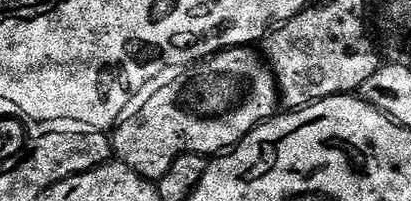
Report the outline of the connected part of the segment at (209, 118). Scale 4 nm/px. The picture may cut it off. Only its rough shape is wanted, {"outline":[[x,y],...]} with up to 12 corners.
{"outline":[[258,49],[220,50],[110,135],[157,180],[230,151],[280,109]]}

